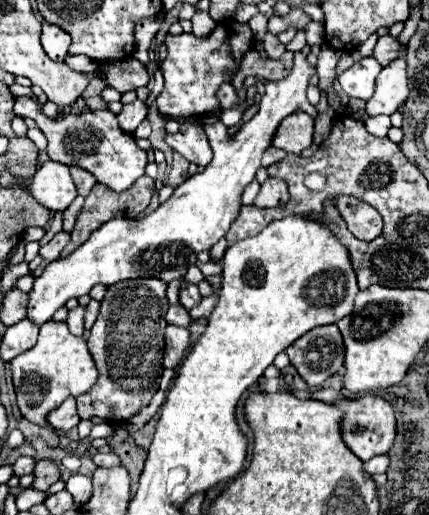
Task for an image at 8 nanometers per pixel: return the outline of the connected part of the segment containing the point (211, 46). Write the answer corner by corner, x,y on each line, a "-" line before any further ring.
227,18
223,22
223,34
219,22
213,34
205,40
193,34
181,34
181,36
167,34
167,58
159,64
165,86
161,94
155,98
159,112
165,116
205,116
207,112
219,108
215,92
223,82
233,80
243,60
243,54
251,48
251,42
253,32
249,24
239,24
233,18

